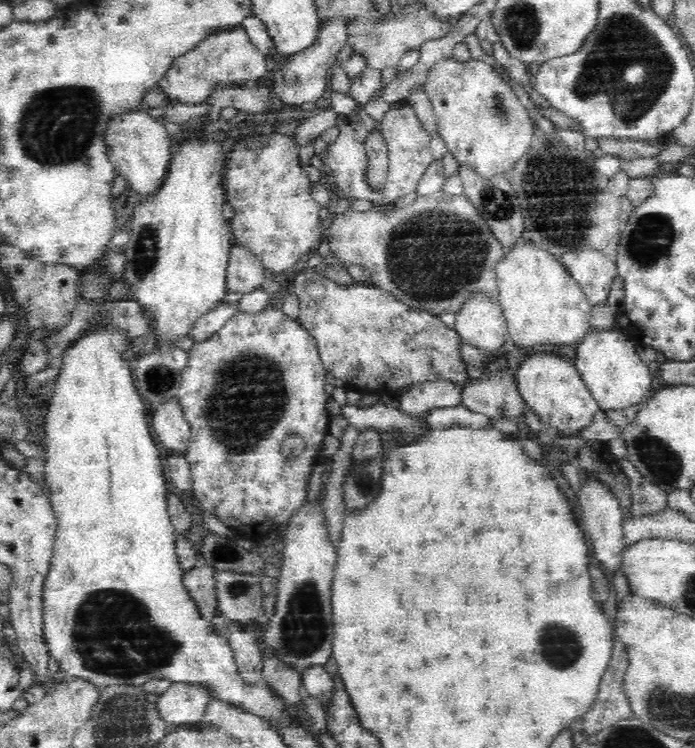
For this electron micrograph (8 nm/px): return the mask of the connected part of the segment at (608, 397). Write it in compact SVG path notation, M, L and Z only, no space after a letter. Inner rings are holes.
M615 329L587 333L577 344L575 364L578 373L599 409L622 410L641 405L648 398L652 374L636 353L635 343L623 331Z

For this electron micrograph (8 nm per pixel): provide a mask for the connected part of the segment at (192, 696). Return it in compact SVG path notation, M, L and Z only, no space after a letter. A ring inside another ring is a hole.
M171 683L154 703L158 717L172 724L192 724L201 722L203 705L210 695L202 687L186 683Z

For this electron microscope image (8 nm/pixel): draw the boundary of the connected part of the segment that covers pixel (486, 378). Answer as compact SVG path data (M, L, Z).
M506 369L492 374L483 373L481 378L468 379L461 404L490 418L507 417L511 420L528 410L514 372Z

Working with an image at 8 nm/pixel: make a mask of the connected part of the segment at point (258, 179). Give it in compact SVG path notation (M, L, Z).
M270 133L265 138L265 147L259 150L258 154L246 151L236 144L228 154L224 175L226 199L235 210L230 225L232 238L237 244L249 246L254 250L266 269L284 272L286 268L301 263L324 240L329 221L320 220L322 206L310 197L310 180L300 165L298 149L292 145L290 137L281 133Z

